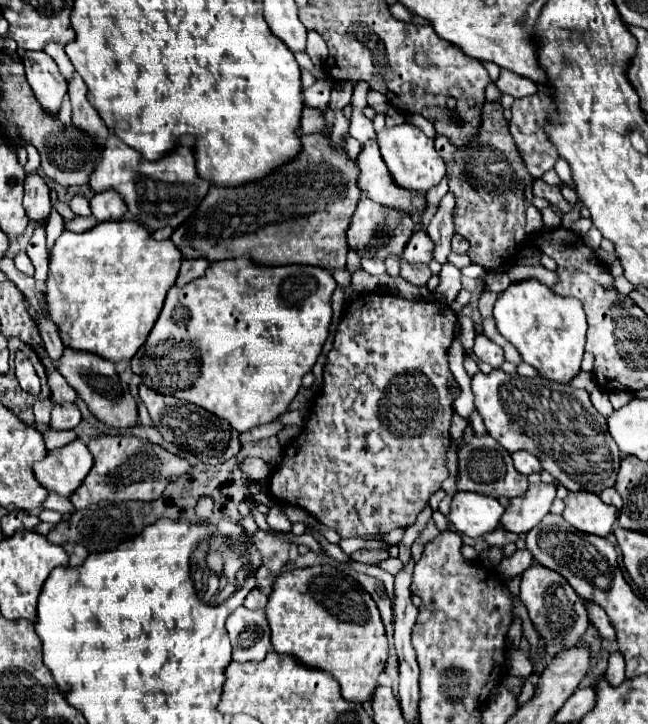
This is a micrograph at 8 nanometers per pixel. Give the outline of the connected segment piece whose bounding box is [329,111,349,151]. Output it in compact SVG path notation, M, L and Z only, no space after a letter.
M337 111L335 119L333 119L333 133L329 135L329 139L333 141L335 149L339 149L339 151L345 151L341 141L343 141L343 135L347 133L347 129L349 129L349 119L343 115L343 111Z

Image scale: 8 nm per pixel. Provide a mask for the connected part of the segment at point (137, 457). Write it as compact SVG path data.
M133 435L95 437L87 443L87 447L93 453L95 463L89 475L85 477L83 485L77 487L77 493L69 497L69 501L73 503L77 511L89 507L91 503L103 501L103 499L107 501L131 501L131 499L153 501L161 497L161 493L165 491L165 485L169 485L173 477L181 477L181 473L187 473L191 469L189 461L165 451L159 445L153 445Z

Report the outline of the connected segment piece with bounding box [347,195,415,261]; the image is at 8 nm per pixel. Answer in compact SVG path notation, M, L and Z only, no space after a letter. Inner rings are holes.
M361 197L353 221L347 229L347 241L361 257L361 249L373 249L385 261L385 241L409 241L415 233L415 221L401 217L393 209L383 209L369 197Z

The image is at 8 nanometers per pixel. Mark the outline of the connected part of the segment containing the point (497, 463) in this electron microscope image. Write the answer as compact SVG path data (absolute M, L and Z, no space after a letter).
M467 427L463 431L463 443L459 449L459 475L457 475L457 491L473 491L473 493L481 493L481 495L489 495L489 497L517 497L523 495L527 491L527 477L517 473L517 469L513 467L511 461L511 453L501 449L501 445L497 445L497 441L493 441L493 437L483 435L483 437L475 437L473 429Z

